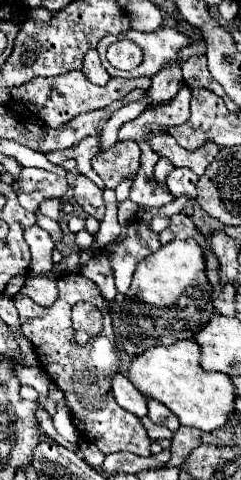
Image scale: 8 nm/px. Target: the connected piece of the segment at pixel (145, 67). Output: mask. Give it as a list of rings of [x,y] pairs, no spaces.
[[[160,27],[160,29],[148,31],[148,33],[142,33],[142,31],[136,31],[136,29],[128,29],[126,33],[122,33],[122,39],[130,39],[130,41],[138,43],[142,47],[142,51],[144,51],[144,61],[134,71],[118,71],[106,59],[106,47],[112,43],[112,39],[116,39],[116,37],[114,35],[102,37],[102,41],[98,41],[96,49],[100,53],[100,61],[106,67],[106,71],[112,77],[124,77],[124,79],[156,75],[166,65],[176,63],[180,51],[194,43],[190,37],[186,37],[184,33],[180,33],[176,29],[170,29],[170,27]]]

